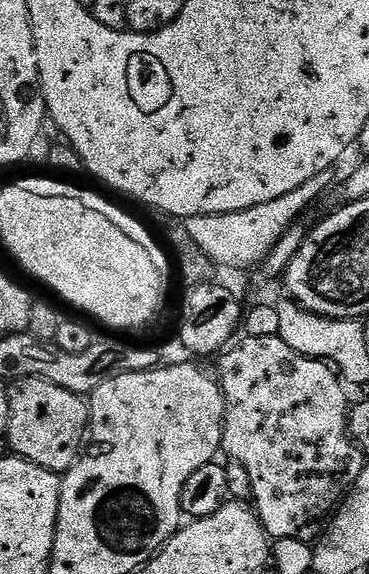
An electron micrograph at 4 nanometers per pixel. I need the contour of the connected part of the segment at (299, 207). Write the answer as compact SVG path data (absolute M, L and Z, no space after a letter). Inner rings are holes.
M334 169L316 175L316 179L308 179L296 191L288 191L288 195L280 195L280 199L272 199L272 203L260 203L260 207L252 207L248 211L221 213L220 215L196 215L185 218L188 233L193 242L208 255L218 267L227 265L230 269L246 269L261 265L276 247L276 243L299 220L298 217L321 193L329 194L335 184Z

